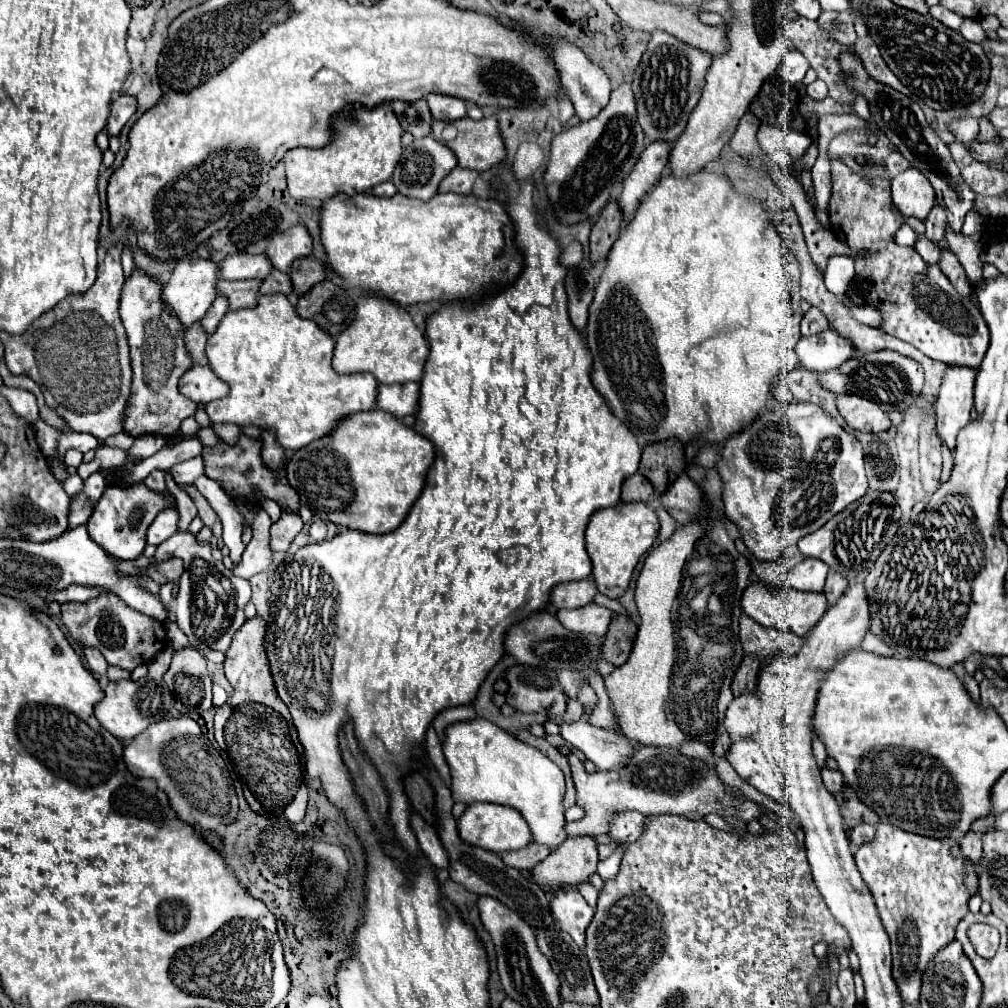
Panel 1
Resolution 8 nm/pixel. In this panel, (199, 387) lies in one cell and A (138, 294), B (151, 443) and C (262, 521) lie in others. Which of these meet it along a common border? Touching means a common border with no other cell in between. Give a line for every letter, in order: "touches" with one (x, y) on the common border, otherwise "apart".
A: touches (181, 392)
B: apart
C: apart

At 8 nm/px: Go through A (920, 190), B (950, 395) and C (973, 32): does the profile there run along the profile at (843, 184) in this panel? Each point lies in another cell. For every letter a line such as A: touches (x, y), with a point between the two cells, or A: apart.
A: touches (890, 190)
B: touches (963, 366)
C: apart

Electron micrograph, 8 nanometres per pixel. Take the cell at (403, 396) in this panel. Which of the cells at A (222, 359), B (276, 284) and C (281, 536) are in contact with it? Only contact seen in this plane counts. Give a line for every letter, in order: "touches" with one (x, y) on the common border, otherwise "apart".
A: touches (376, 397)
B: apart
C: apart

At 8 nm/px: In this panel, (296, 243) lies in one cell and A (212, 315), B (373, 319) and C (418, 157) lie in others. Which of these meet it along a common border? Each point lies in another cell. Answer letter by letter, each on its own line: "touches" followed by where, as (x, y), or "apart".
A: apart
B: apart
C: apart

